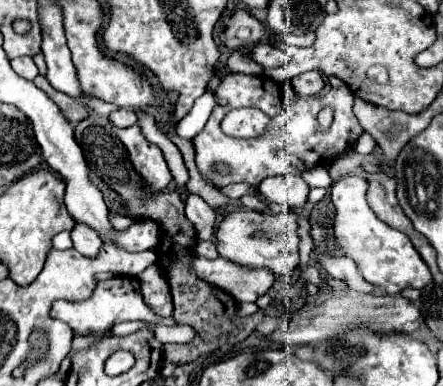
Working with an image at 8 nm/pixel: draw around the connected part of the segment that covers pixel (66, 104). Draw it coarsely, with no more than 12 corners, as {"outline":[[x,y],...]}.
{"outline":[[54,91],[50,99],[60,107],[72,125],[76,125],[84,113],[72,97]]}

